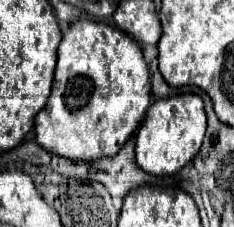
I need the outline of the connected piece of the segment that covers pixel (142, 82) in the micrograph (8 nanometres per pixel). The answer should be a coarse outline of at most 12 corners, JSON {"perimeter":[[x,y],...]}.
{"perimeter":[[103,21],[63,33],[37,143],[115,157],[151,77],[137,41]]}

